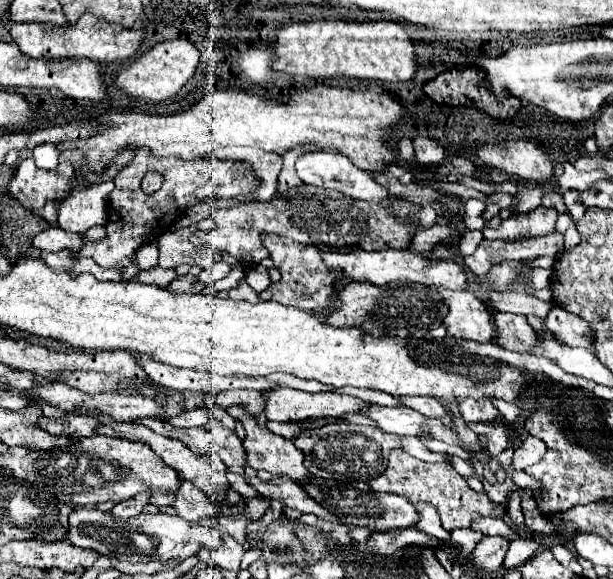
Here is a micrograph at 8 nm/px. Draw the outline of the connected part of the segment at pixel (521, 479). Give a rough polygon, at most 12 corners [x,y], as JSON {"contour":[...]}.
{"contour":[[509,468],[507,476],[517,488],[529,488],[537,496],[539,480],[527,476],[525,472]]}

